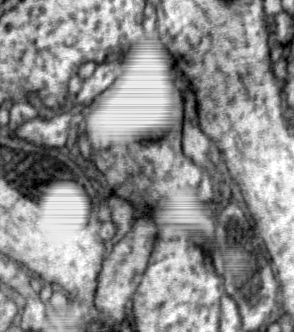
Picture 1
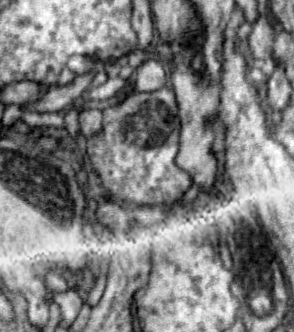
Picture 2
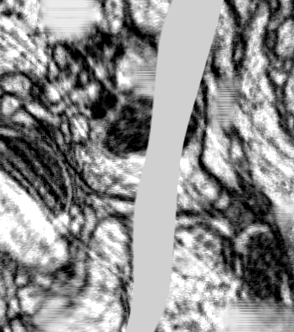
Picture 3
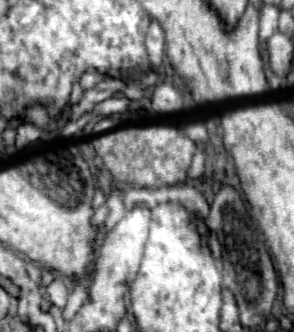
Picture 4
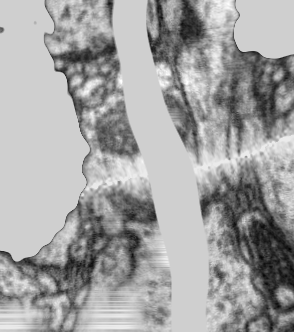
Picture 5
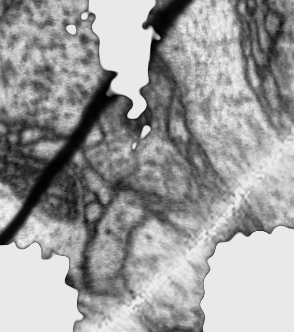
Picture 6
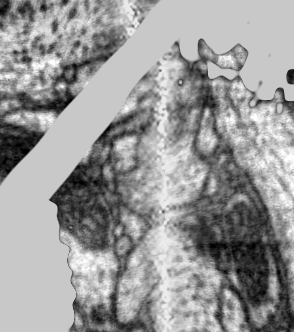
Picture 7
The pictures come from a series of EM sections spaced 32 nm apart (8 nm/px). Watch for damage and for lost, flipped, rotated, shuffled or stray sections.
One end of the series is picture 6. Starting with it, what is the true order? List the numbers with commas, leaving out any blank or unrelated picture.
6, 7, 1, 4, 3, 2, 5

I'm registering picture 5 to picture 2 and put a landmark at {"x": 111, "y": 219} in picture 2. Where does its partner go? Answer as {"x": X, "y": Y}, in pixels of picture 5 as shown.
{"x": 111, "y": 213}

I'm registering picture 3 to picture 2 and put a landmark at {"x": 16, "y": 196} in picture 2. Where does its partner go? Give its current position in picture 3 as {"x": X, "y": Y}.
{"x": 19, "y": 185}

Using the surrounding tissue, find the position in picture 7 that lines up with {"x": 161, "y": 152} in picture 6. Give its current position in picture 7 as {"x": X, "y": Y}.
{"x": 184, "y": 163}

